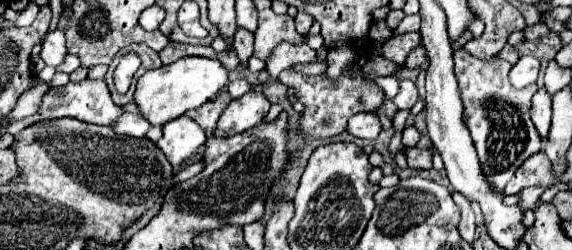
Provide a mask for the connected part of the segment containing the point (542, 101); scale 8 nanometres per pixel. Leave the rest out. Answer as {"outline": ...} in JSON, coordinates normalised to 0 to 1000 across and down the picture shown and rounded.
{"outline":[[[944,344],[930,392],[930,488],[948,544],[948,568],[955,568],[955,544],[962,528],[962,440],[965,440],[965,400],[951,360],[951,344]]]}

